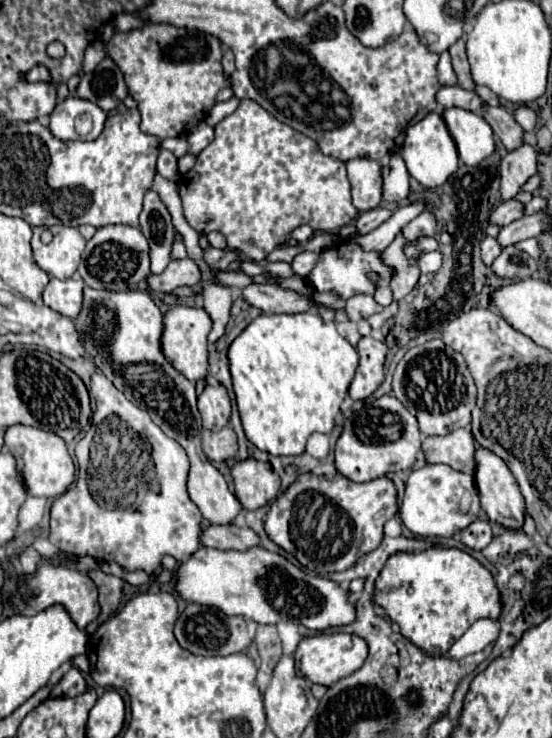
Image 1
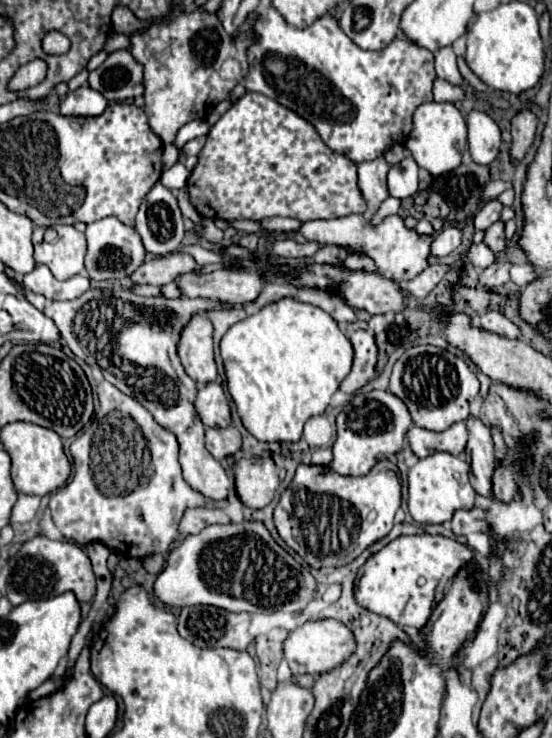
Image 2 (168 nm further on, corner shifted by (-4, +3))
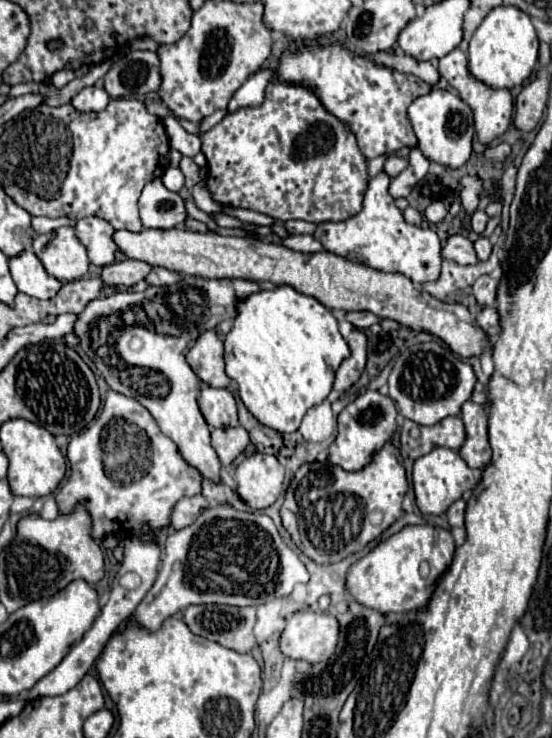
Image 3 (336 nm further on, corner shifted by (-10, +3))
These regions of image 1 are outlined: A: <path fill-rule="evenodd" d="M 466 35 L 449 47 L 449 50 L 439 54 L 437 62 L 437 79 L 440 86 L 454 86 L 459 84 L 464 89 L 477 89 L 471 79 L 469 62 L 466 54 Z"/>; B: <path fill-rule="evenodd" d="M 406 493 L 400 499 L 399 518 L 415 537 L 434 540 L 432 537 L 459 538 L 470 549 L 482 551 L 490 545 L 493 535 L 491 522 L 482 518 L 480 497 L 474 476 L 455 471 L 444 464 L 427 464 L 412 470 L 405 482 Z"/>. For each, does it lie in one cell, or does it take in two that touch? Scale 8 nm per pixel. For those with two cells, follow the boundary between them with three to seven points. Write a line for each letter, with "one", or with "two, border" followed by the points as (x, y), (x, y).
A: two, border (449, 50), (453, 70), (457, 77), (456, 82)
B: two, border (480, 517), (468, 524), (457, 537)

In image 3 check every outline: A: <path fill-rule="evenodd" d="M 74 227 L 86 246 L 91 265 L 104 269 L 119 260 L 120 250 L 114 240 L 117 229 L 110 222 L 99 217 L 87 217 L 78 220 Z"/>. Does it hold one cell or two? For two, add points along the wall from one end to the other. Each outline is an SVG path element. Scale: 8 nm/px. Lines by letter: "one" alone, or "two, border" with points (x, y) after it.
A: one

